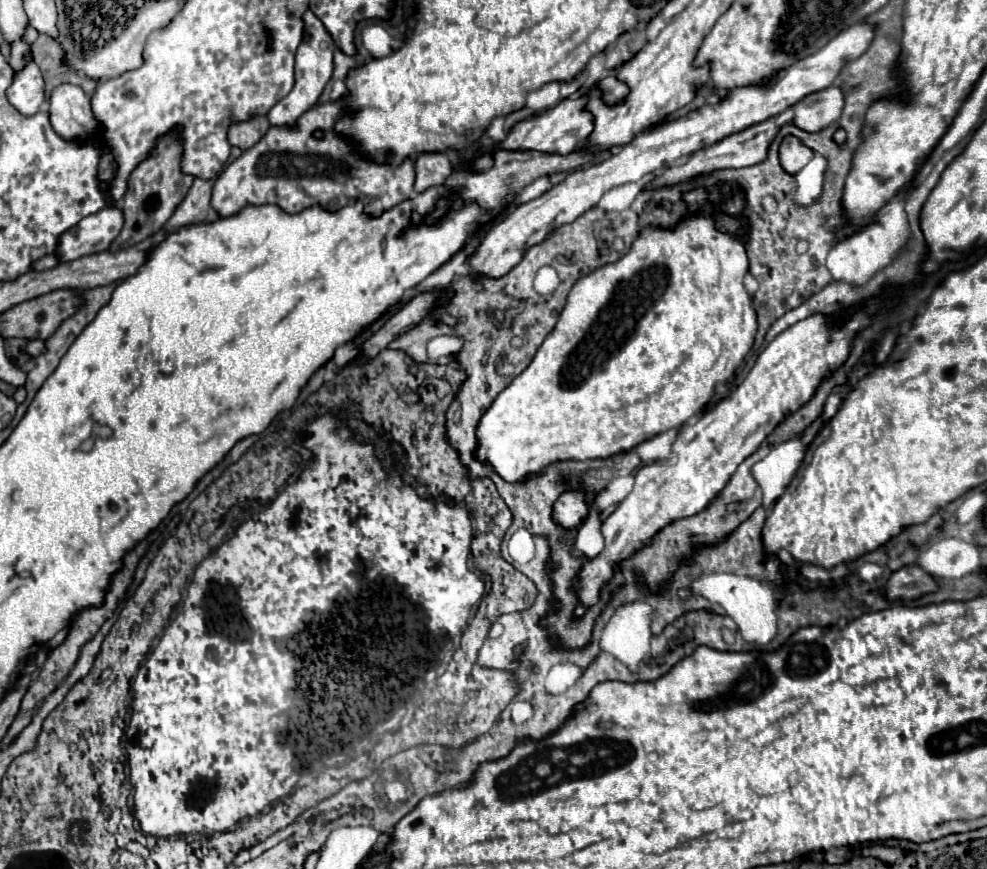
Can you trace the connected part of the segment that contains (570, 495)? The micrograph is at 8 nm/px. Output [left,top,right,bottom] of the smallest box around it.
[554,492,592,530]

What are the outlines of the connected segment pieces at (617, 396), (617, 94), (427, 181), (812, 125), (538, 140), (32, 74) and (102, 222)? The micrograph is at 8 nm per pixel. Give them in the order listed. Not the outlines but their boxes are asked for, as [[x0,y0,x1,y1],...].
[[476,190,756,482],[598,72,628,104],[414,152,452,192],[794,86,842,132],[500,96,594,154],[6,54,46,116],[54,208,124,262]]

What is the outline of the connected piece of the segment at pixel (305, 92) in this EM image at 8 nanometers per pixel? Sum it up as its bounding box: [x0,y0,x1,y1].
[268,10,334,126]

